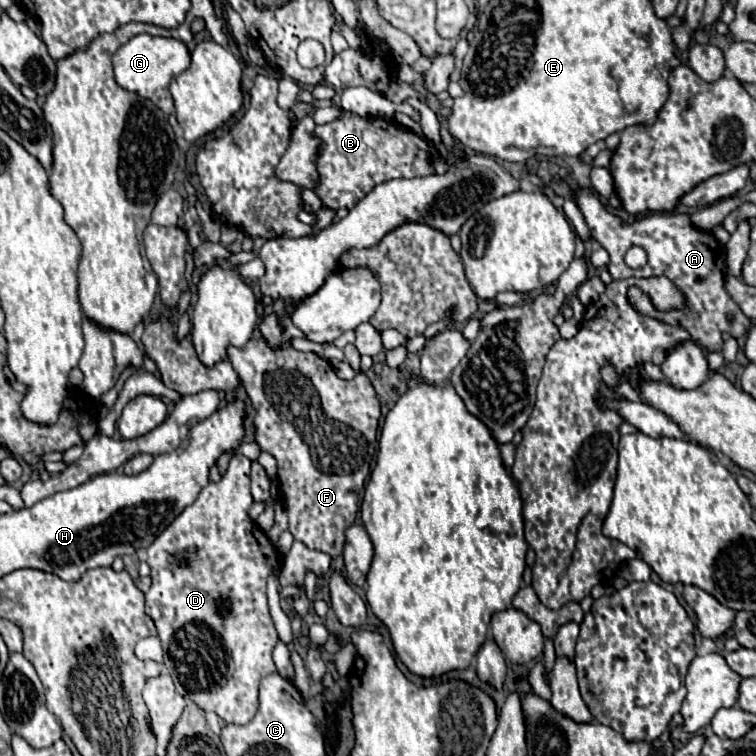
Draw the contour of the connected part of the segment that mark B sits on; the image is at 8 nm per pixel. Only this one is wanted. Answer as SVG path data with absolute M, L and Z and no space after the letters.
M341 110L341 116L329 124L315 126L315 136L321 140L317 166L317 186L313 192L321 198L325 208L341 210L353 208L375 186L393 178L419 178L435 174L435 148L425 138L403 130L395 120L375 118L367 120L353 112Z

